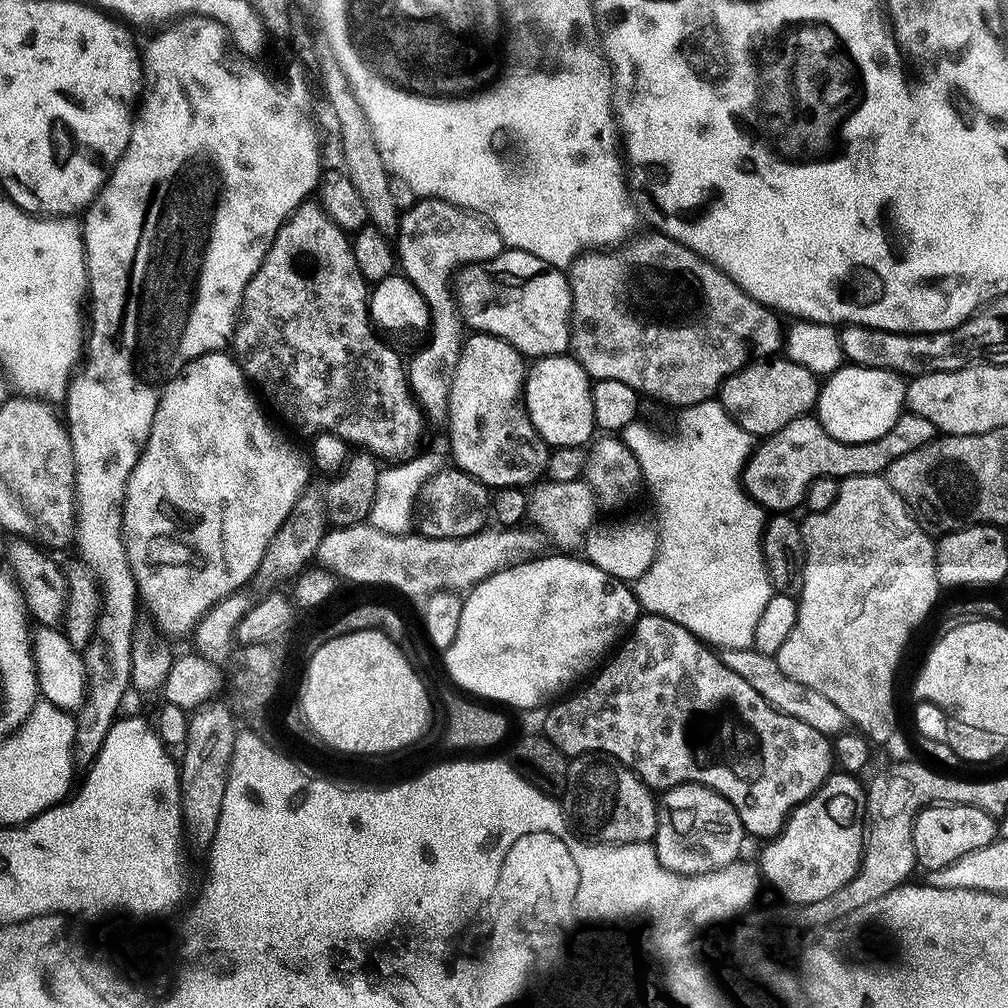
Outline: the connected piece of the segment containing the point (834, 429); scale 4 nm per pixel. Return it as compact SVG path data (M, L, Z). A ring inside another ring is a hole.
M870 368L860 371L857 376L838 376L833 372L831 376L823 381L814 412L821 426L831 436L842 442L853 444L854 442L870 442L874 438L886 434L886 430L890 430L890 426L894 426L894 422L899 418L905 404L905 381L897 373L888 372L885 368Z

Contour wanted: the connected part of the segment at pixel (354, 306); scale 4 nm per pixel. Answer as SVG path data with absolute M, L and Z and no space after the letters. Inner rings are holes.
M309 198L303 204L299 204L296 209L288 215L288 219L276 232L272 244L268 247L267 254L262 258L258 270L250 278L250 282L245 286L244 293L240 299L240 310L236 313L236 327L232 329L232 339L230 341L230 352L245 377L258 389L259 395L266 401L267 407L277 412L286 423L292 428L297 428L300 432L315 434L318 432L329 432L335 436L340 436L348 446L355 446L357 449L366 451L375 456L380 462L403 462L417 455L420 447L420 439L424 436L424 424L426 417L416 402L412 389L408 386L408 374L405 361L400 361L400 356L378 335L374 327L372 317L368 314L368 297L370 295L370 285L362 278L358 270L358 262L354 262L352 253L352 241L349 233L341 230L333 220L324 213L315 199Z

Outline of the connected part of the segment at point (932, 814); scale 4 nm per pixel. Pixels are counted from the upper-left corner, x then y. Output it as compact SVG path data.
M932 804L917 813L916 821L912 823L910 852L921 869L933 872L950 866L950 862L962 858L962 854L970 854L970 850L991 844L997 836L997 817L986 810L978 810L978 806Z

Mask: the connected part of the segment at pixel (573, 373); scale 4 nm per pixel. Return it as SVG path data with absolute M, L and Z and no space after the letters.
M574 355L542 356L527 369L522 399L534 430L552 448L587 445L596 428L592 409L592 380Z

